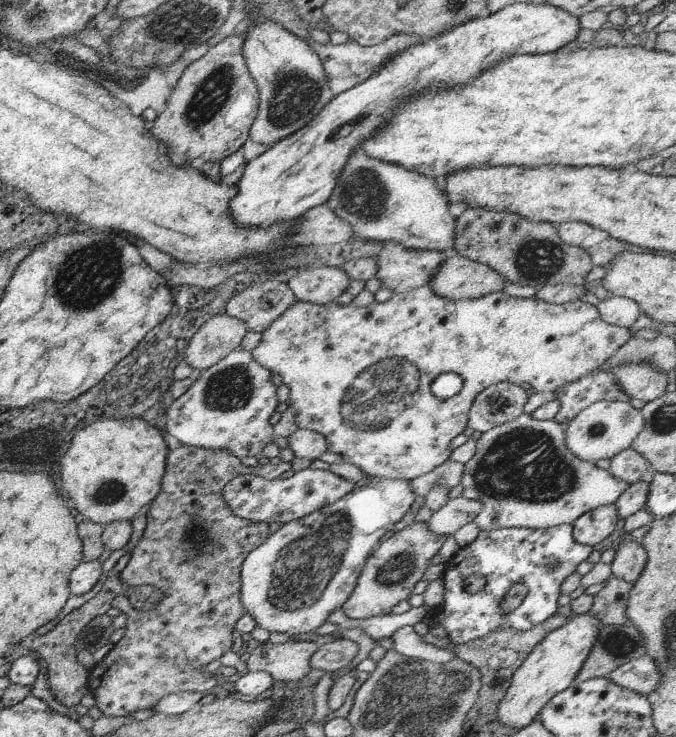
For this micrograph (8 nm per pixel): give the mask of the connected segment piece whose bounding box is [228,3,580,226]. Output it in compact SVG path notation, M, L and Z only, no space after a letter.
M516 3L486 17L474 16L436 38L408 46L390 56L388 62L384 60L384 66L376 68L364 82L335 95L310 124L248 161L236 183L238 194L228 204L230 218L238 226L272 226L282 220L300 218L311 208L327 202L352 152L362 149L364 142L392 118L390 110L396 110L408 98L408 92L430 84L440 86L440 82L466 82L510 56L554 54L576 39L578 32L578 17L567 10L550 4Z

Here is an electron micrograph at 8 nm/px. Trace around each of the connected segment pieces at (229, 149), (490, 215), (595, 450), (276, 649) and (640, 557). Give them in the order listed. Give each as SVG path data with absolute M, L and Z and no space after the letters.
M234 34L208 49L208 52L191 63L183 71L177 81L173 94L168 99L166 109L149 125L150 130L160 142L168 146L168 156L174 166L184 166L192 160L200 162L220 162L224 158L241 149L250 136L252 124L256 122L256 114L260 108L260 92L246 66L242 46L244 35Z
M465 207L457 211L456 254L493 268L500 276L516 284L546 285L571 284L585 286L586 278L594 269L592 256L586 249L560 240L556 225L547 222L530 222L512 212L494 212Z
M598 401L591 404L573 418L565 427L565 444L568 450L579 459L596 464L599 460L612 460L616 454L631 448L632 442L638 438L645 426L645 420L640 409L629 401Z
M292 638L279 644L264 642L250 653L247 668L268 672L276 682L296 682L310 672L310 658L318 648L314 641Z
M622 542L616 549L614 562L610 564L610 570L614 577L627 580L636 584L646 568L648 554L644 547L637 542Z

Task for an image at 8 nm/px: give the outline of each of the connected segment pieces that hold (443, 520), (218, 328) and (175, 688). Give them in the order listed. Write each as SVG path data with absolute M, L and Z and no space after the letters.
M464 495L448 499L448 502L432 513L426 522L428 530L442 536L453 535L457 530L472 522L483 509L479 500L470 500Z
M226 314L214 316L188 340L183 359L196 372L206 370L226 358L230 352L240 349L247 333L248 328L240 318Z
M180 446L169 450L162 488L149 504L146 514L146 530L136 548L130 551L130 560L120 574L121 588L154 586L162 591L164 598L152 610L138 610L122 594L114 600L120 606L126 620L126 632L120 644L112 644L112 650L98 662L84 662L88 666L88 687L96 696L97 707L106 717L127 717L139 710L153 709L154 704L170 694L178 692L208 693L218 683L214 675L202 672L202 668L222 658L231 650L232 633L236 622L246 615L244 602L240 600L242 576L240 570L244 558L258 548L272 532L268 523L242 519L233 514L223 497L224 487L236 476L263 474L277 476L290 470L291 462L271 465L262 461L255 467L246 467L228 450L211 450L202 447Z

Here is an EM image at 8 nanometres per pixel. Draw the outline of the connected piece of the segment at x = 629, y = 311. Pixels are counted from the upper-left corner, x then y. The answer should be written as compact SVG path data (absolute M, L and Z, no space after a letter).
M616 295L600 301L597 309L604 322L627 329L631 328L643 313L632 298Z

